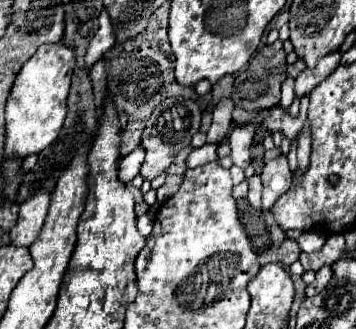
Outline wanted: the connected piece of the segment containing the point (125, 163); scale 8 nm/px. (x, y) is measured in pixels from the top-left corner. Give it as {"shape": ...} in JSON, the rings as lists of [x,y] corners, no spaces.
{"shape":[[[138,146],[134,152],[120,158],[120,174],[118,176],[122,182],[130,182],[138,174],[138,170],[144,162],[144,154],[146,154],[146,150],[142,146]]]}

